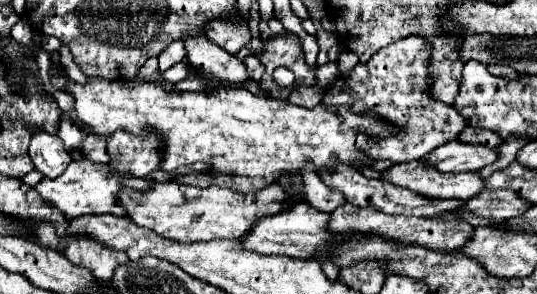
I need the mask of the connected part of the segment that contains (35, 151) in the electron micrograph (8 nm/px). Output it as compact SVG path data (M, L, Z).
M36 132L30 142L30 158L36 166L38 172L42 172L46 178L56 178L60 176L68 162L72 162L70 154L64 148L64 142L58 136L46 134L46 132Z

